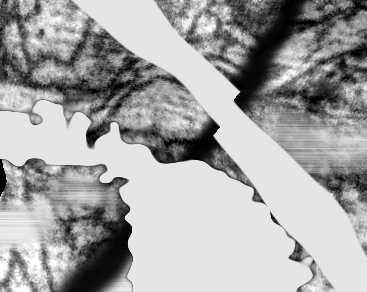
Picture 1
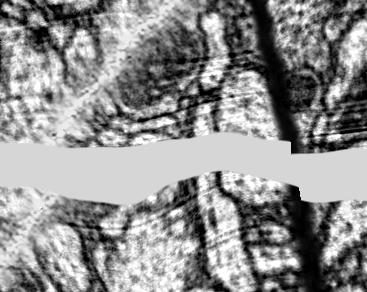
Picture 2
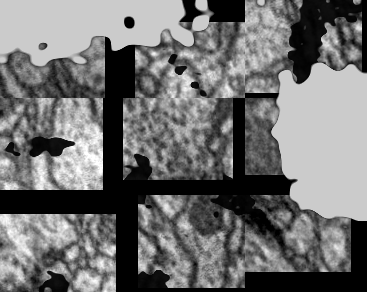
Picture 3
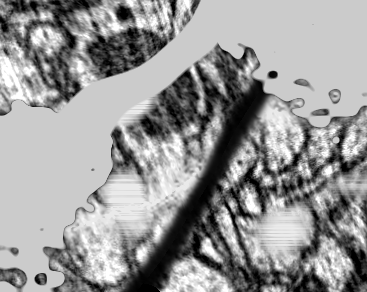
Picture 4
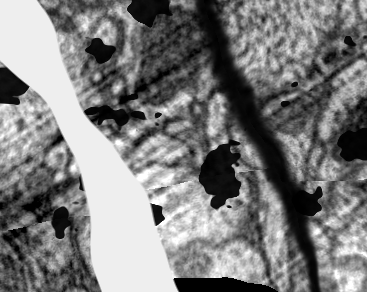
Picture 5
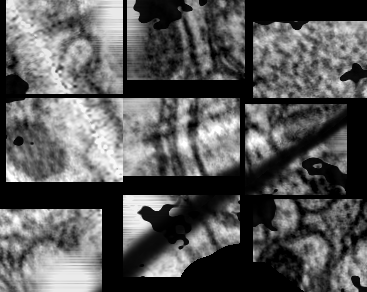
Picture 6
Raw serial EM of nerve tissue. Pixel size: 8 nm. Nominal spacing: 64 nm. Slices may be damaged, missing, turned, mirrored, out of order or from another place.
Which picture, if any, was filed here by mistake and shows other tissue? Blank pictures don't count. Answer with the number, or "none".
1

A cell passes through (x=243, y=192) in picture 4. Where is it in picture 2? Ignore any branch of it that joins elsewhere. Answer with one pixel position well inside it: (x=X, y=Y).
(x=277, y=234)

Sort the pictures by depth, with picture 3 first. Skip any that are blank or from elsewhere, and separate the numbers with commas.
3, 2, 5, 6, 4

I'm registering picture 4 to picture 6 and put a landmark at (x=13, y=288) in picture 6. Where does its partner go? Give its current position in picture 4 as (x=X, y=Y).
(x=56, y=258)

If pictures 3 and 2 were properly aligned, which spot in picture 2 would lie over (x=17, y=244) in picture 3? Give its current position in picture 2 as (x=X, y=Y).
(x=26, y=123)

